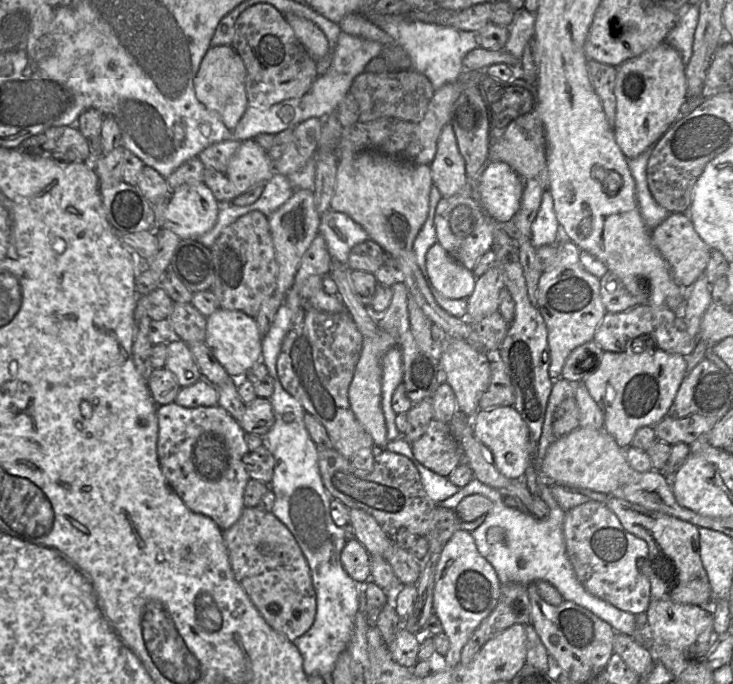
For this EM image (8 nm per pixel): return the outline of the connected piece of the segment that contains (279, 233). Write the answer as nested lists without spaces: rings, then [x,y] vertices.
[[[306,189],[295,190],[292,196],[268,217],[268,222],[278,264],[276,293],[286,297],[294,284],[304,253],[319,234],[321,215],[315,207],[314,192]]]

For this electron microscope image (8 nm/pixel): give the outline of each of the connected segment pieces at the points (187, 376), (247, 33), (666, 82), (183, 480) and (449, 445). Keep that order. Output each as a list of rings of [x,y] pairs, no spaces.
[[[173,337],[167,343],[167,357],[164,368],[172,372],[180,387],[194,384],[202,375],[189,345]]]
[[[257,3],[246,8],[234,24],[231,47],[241,57],[246,68],[246,93],[248,106],[266,109],[282,101],[299,98],[309,91],[317,74],[317,63],[310,57],[304,46],[296,38],[285,16],[267,3]]]
[[[666,42],[617,67],[613,132],[617,145],[627,159],[634,159],[651,148],[678,119],[680,107],[686,100],[685,70],[678,51]]]
[[[176,402],[157,407],[158,440],[157,456],[161,471],[175,493],[193,512],[211,518],[223,531],[240,518],[244,505],[244,491],[250,479],[244,457],[250,453],[245,440],[246,432],[223,407],[184,407]]]
[[[432,419],[423,435],[411,443],[411,449],[418,462],[445,477],[463,461],[463,451],[449,424],[436,419]]]

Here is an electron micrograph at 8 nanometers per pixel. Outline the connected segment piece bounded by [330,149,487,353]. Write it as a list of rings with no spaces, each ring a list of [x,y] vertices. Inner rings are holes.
[[[341,149],[336,188],[330,207],[350,216],[363,227],[370,239],[395,258],[399,278],[434,325],[448,338],[466,341],[477,350],[487,353],[470,322],[452,316],[438,305],[417,264],[413,244],[428,217],[432,186],[430,165],[402,162],[371,151]]]

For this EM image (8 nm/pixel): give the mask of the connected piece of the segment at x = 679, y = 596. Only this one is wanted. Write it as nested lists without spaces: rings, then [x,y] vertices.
[[[610,497],[605,504],[615,513],[628,532],[648,544],[648,557],[646,560],[638,560],[637,566],[650,581],[651,600],[669,600],[680,604],[697,605],[714,614],[713,592],[700,557],[698,527],[621,498]]]

